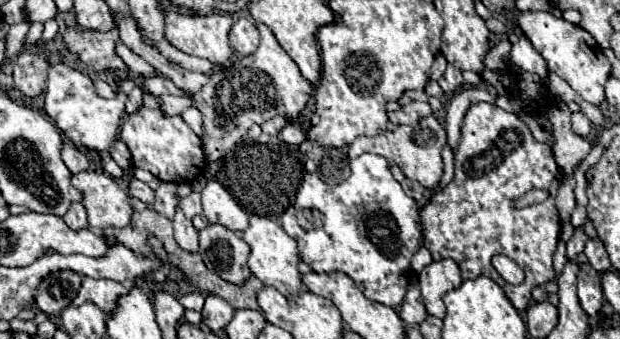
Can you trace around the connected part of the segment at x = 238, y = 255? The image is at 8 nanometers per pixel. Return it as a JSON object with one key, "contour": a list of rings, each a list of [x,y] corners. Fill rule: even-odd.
{"contour":[[[211,223],[199,231],[199,255],[207,269],[225,281],[243,283],[251,275],[251,269],[247,267],[247,243],[239,233],[223,225]]]}

